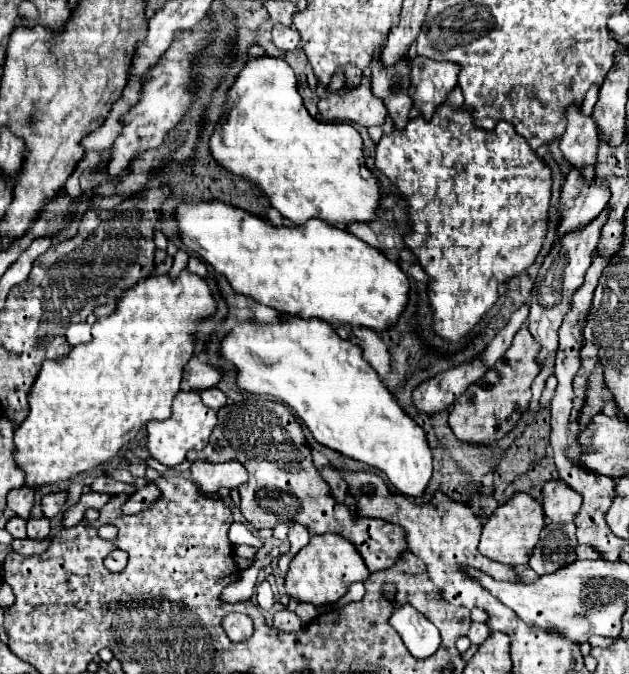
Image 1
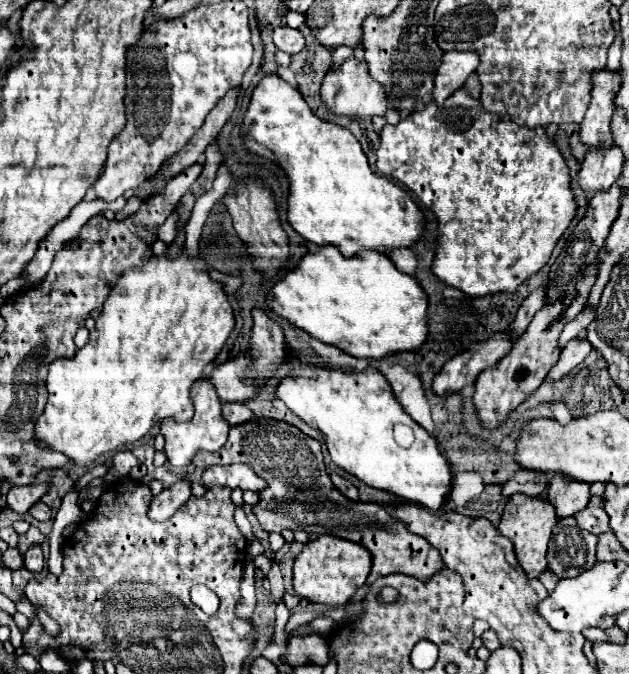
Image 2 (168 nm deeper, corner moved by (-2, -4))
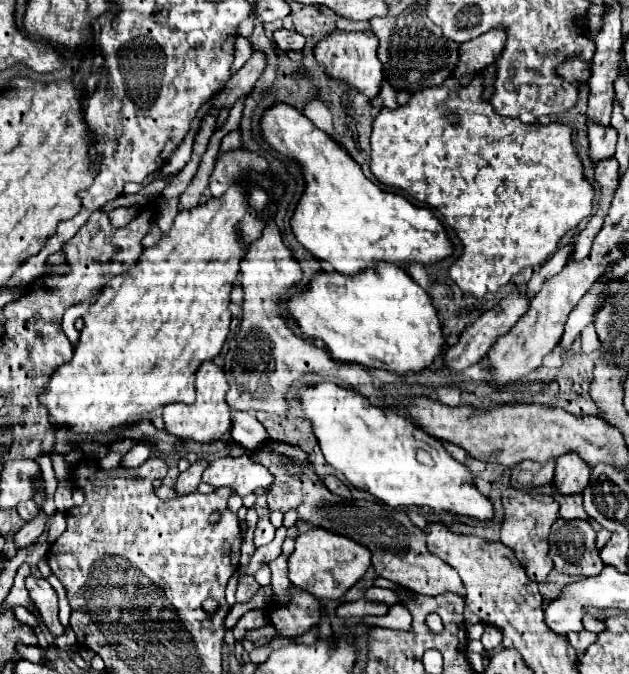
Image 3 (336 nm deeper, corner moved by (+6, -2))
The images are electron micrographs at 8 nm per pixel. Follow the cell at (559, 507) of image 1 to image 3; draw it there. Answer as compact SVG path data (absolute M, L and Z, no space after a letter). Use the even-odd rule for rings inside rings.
M562 454L556 458L554 488L560 494L576 494L590 482L590 468L578 454Z

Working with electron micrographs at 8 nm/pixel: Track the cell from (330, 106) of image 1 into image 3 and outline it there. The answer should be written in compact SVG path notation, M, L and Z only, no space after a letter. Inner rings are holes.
M332 30L314 46L314 56L318 64L324 66L328 76L348 82L350 86L354 86L358 92L362 92L370 100L378 96L380 84L382 84L382 64L378 60L378 38L374 34Z

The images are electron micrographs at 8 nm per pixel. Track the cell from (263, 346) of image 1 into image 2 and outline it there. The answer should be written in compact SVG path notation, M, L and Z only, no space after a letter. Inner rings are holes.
M324 366L318 368L316 378L286 376L280 380L274 394L308 426L318 428L326 436L328 452L336 466L354 474L368 486L388 490L402 496L406 502L430 510L438 510L446 500L452 484L448 460L442 452L438 452L436 440L404 412L392 396L384 374L374 366L360 372ZM396 422L402 422L414 430L416 438L410 448L396 444L392 436L392 426Z

